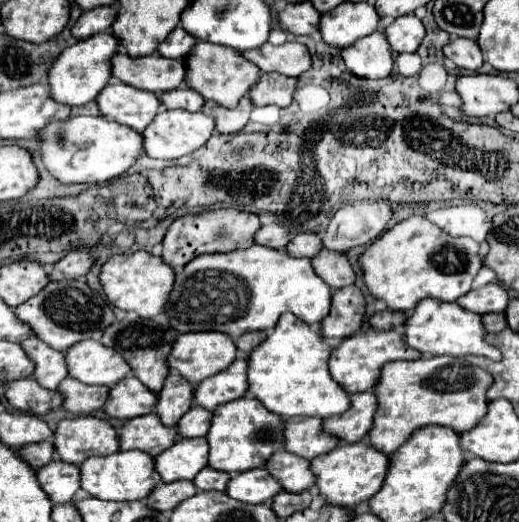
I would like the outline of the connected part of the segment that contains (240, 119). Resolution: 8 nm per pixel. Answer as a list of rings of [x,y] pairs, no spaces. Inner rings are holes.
[[[242,97],[238,107],[234,109],[224,109],[212,101],[208,101],[202,107],[202,113],[212,115],[216,121],[216,131],[218,133],[238,133],[244,129],[244,125],[250,119],[250,111],[252,111],[252,103],[248,101],[248,97]]]

